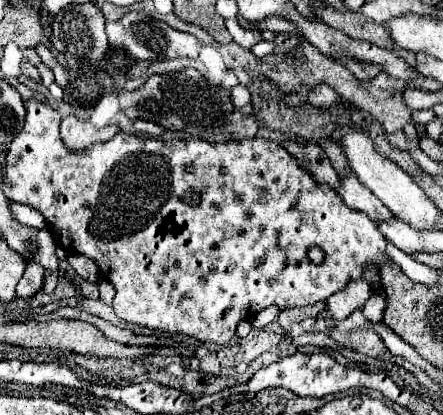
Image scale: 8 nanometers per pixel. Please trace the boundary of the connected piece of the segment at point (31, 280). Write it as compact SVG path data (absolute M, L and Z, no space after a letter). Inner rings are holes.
M28 262L24 276L16 286L16 296L18 298L34 296L42 288L42 282L44 282L44 268L36 266L36 262Z

